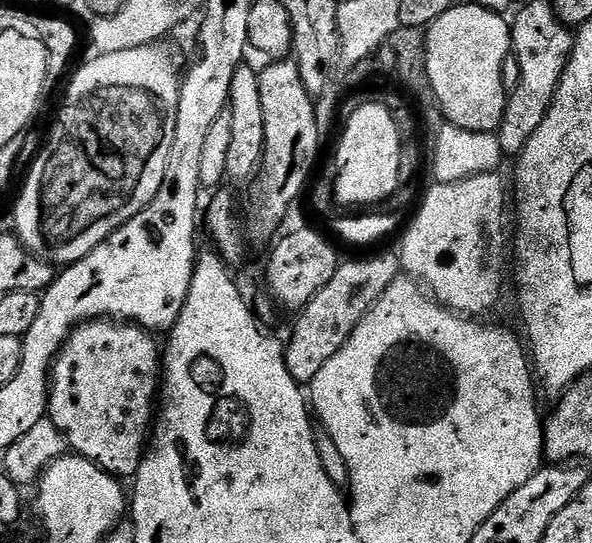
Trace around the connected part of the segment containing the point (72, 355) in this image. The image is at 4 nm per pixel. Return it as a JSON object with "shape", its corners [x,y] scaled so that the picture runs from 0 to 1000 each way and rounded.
{"shape":[[[199,589],[145,593],[117,619],[86,676],[86,727],[79,733],[86,775],[132,842],[149,843],[203,884],[226,882],[258,792],[258,757],[272,711],[272,637],[260,626],[250,610],[226,597]]]}

